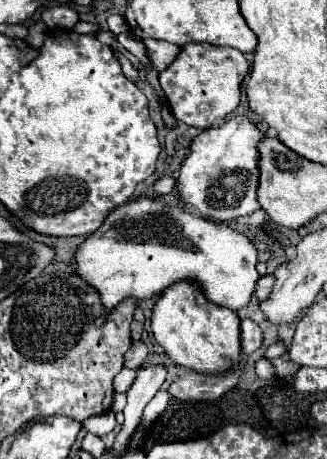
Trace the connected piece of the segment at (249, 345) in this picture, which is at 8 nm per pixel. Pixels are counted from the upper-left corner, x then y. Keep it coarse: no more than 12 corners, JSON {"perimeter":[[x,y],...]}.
{"perimeter":[[241,320],[241,354],[261,346],[261,328]]}

